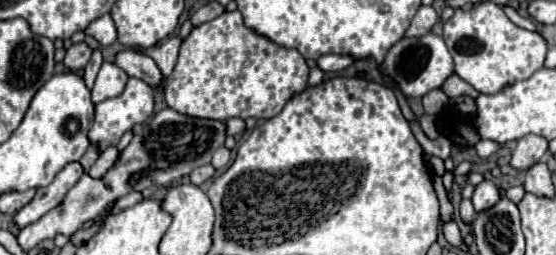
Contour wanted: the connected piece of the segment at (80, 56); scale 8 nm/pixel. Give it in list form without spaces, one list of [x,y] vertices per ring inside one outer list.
[[[75,43],[75,45],[71,45],[71,47],[67,49],[63,63],[65,63],[65,67],[71,69],[71,71],[81,71],[81,69],[87,65],[89,59],[91,59],[91,49],[89,49],[89,45],[87,45],[87,43]]]

